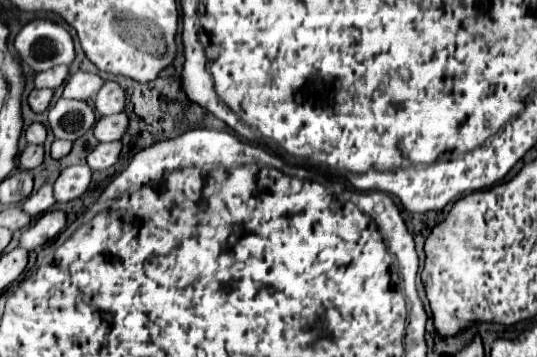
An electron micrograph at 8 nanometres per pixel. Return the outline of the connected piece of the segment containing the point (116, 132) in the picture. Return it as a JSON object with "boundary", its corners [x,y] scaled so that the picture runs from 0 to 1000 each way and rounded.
{"boundary":[[[231,317],[186,328],[186,339],[175,350],[175,384],[182,395],[220,395],[238,356],[238,328]]]}

